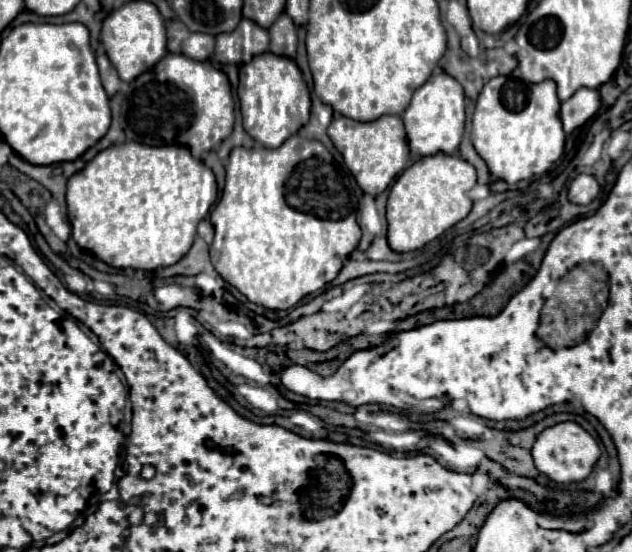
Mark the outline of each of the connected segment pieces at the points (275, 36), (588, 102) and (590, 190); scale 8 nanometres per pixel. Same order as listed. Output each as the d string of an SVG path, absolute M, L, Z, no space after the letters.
M281 13L279 19L269 27L269 35L271 35L271 47L269 47L271 53L291 59L295 57L297 35L295 35L295 25L287 13Z
M579 89L571 99L561 103L561 121L565 133L569 135L573 129L587 123L599 109L599 91L597 89Z
M577 175L567 191L567 199L577 205L589 205L599 193L599 185L591 175Z

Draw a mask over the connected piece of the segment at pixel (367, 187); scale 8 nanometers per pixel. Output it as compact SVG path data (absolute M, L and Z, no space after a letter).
M335 115L327 135L331 137L335 149L343 155L347 169L359 181L359 187L369 195L383 193L391 181L405 169L409 159L409 145L401 117L397 115L383 115L375 121L355 121L345 115Z

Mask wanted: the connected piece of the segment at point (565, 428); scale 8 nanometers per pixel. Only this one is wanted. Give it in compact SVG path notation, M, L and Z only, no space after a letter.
M575 421L555 423L547 427L533 445L533 461L541 473L545 473L555 483L573 483L581 481L591 473L591 467L599 459L599 446L595 439Z

